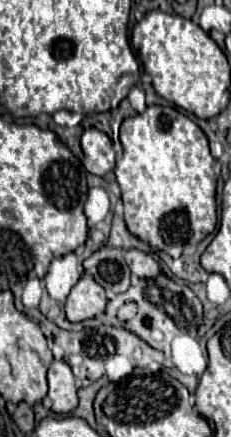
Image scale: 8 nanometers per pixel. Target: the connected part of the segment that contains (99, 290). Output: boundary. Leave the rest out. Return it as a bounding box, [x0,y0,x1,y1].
[65,273,107,323]

